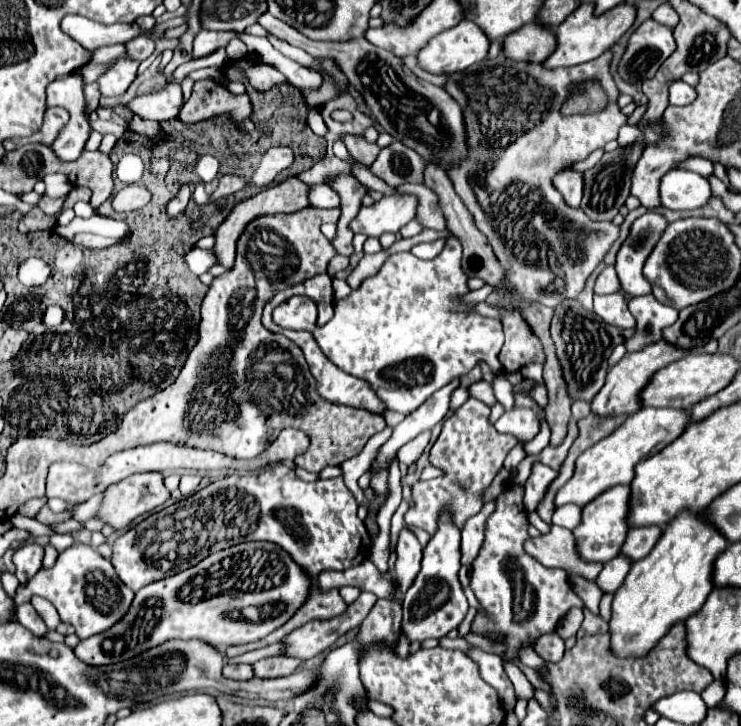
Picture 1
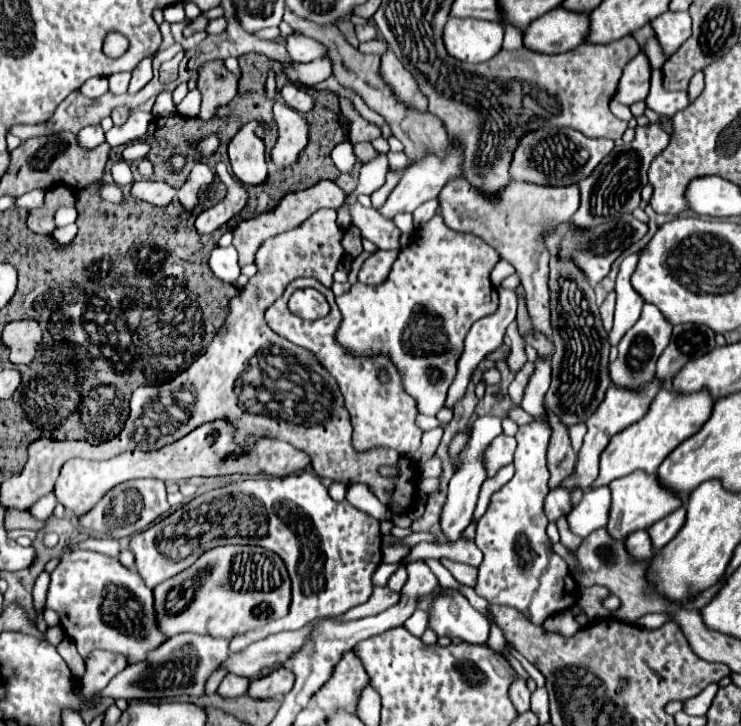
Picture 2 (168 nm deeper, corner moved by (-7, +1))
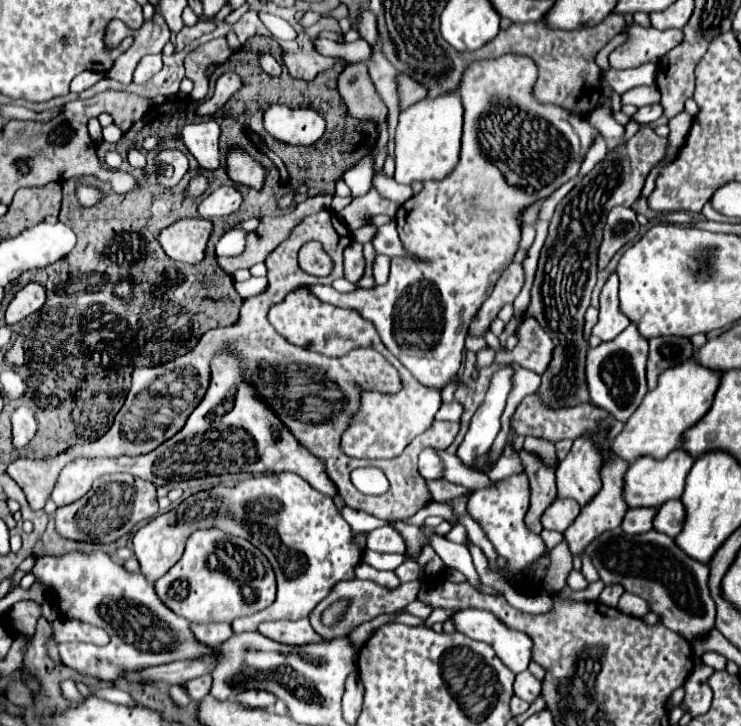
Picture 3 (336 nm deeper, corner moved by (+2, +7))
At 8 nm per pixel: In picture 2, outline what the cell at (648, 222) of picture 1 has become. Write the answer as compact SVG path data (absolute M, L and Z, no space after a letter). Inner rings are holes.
M633 254L633 256L625 258L625 262L621 264L617 282L615 282L617 304L615 304L615 322L613 322L613 328L609 330L609 344L611 346L619 344L619 340L625 336L625 332L629 328L635 326L635 322L639 320L639 314L641 314L641 306L643 306L641 296L637 296L633 292L633 286L629 284L631 274L635 272L637 256L639 254Z

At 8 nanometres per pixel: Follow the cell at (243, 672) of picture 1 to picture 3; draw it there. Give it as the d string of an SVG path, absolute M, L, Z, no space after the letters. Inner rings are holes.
M210 674L198 676L198 678L190 680L190 682L186 682L184 686L186 686L186 690L188 690L188 694L190 694L192 700L202 700L204 696L210 694L210 688L212 688L212 676L210 676Z

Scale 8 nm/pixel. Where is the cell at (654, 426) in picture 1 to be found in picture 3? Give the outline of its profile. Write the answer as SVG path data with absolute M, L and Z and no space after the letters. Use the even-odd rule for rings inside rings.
M686 360L684 364L664 370L658 378L658 386L644 396L644 402L624 424L622 432L612 440L610 454L626 462L632 462L640 456L652 456L656 460L666 458L680 446L682 432L694 426L710 410L720 376L722 374L712 372L694 360Z

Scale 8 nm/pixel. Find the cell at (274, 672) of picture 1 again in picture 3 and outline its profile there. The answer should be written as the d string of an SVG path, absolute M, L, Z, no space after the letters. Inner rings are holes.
M244 690L242 694L236 696L236 700L240 704L246 704L250 708L264 708L264 710L272 710L276 704L276 696L268 694L266 690Z

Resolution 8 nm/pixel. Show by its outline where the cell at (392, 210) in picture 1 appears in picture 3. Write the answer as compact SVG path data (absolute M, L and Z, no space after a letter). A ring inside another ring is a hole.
M444 94L434 100L420 100L400 114L396 128L396 172L394 180L398 184L412 184L414 180L438 180L452 174L460 158L460 138L462 138L462 102L458 94Z

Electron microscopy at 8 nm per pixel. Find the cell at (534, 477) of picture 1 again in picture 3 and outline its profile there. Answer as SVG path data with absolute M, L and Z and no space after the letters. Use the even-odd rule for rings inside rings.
M556 498L556 502L552 502L552 506L548 506L548 510L544 510L542 526L546 530L564 532L564 530L568 530L568 526L572 526L572 522L576 520L578 514L580 514L580 506L576 506L576 502L564 502L564 500Z

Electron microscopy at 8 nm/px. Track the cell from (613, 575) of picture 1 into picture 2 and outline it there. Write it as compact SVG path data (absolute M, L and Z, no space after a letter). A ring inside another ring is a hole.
M635 530L625 538L625 544L629 548L629 554L637 560L643 558L651 558L653 556L653 546L651 546L651 538L647 534L647 530Z

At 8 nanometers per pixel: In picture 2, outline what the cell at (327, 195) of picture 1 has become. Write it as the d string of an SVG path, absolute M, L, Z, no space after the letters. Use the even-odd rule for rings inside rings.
M359 202L351 208L353 224L361 230L361 236L371 240L379 250L399 250L401 230L393 224L393 220L381 216L373 208L363 208Z

